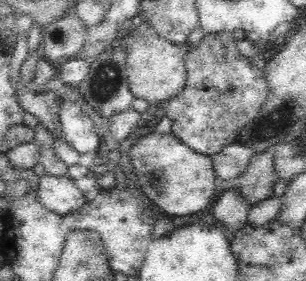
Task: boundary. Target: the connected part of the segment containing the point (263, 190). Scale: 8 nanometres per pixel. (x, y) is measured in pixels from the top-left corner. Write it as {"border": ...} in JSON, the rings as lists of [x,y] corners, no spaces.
{"border":[[[269,150],[269,152],[255,154],[249,160],[249,164],[245,166],[245,172],[239,176],[233,190],[239,192],[249,206],[255,206],[261,200],[267,200],[273,196],[277,182],[279,178],[275,176],[273,150]]]}

